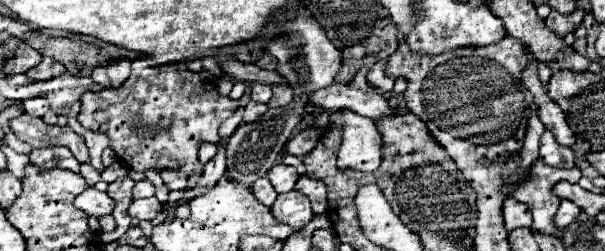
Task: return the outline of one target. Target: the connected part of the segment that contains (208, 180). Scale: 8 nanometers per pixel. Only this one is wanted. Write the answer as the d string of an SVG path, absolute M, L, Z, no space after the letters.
M218 147L218 155L204 165L204 173L202 173L200 181L194 187L186 189L180 201L176 201L172 207L168 207L168 213L166 213L166 219L164 221L176 219L176 207L178 205L188 203L188 199L192 199L192 197L204 195L204 191L208 191L210 187L214 187L214 183L218 183L218 179L222 179L224 173L226 173L226 153L224 153L224 147Z

